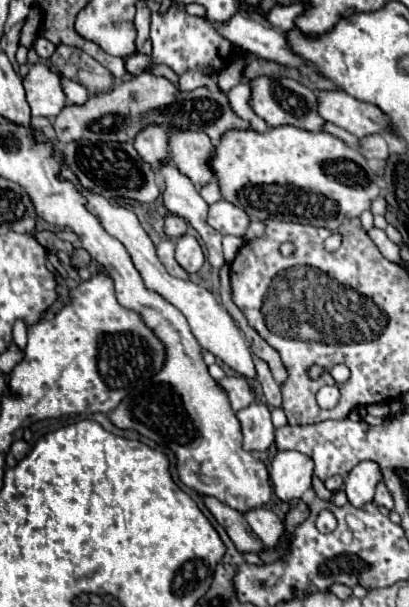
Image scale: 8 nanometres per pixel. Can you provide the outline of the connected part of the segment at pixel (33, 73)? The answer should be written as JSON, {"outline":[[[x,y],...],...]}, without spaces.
{"outline":[[[32,65],[22,79],[26,89],[26,101],[32,117],[56,117],[66,105],[66,95],[60,85],[60,77],[44,65]]]}

